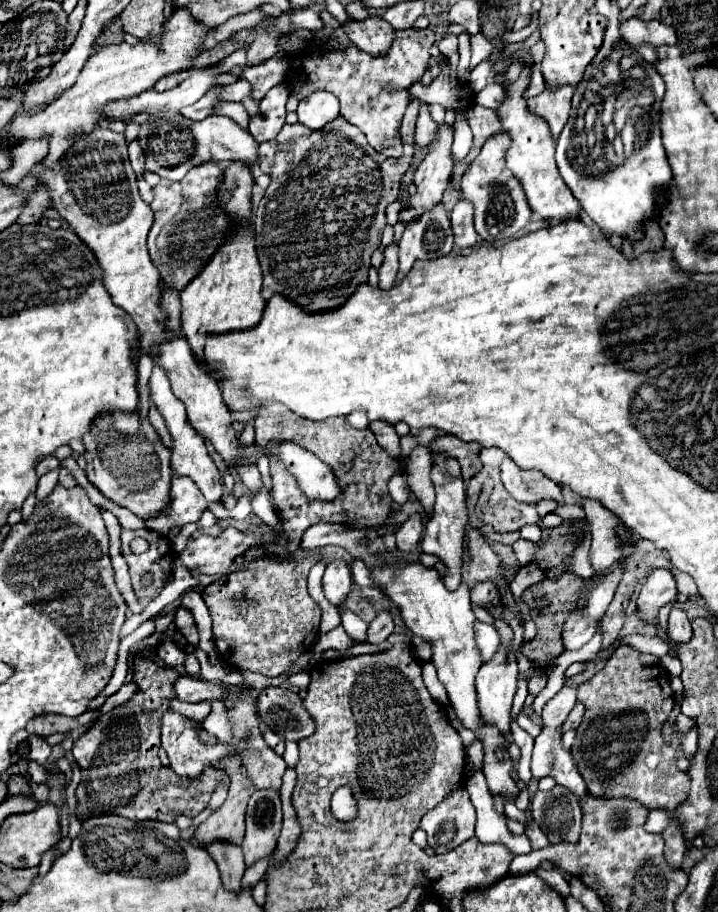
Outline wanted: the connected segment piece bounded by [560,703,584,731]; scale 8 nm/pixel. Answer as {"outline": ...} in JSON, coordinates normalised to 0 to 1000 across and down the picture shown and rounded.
{"outline":[[[802,771],[802,773],[799,773],[799,777],[794,780],[791,788],[788,788],[788,795],[783,795],[780,799],[783,799],[783,802],[802,799],[802,797],[808,795],[808,791],[811,791],[811,784],[813,784],[813,773],[811,773],[811,771]]]}

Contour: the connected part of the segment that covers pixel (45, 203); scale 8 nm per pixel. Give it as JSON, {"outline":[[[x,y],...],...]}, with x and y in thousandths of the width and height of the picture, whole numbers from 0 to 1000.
{"outline":[[[58,205],[42,214],[42,218],[36,220],[28,238],[25,238],[25,245],[36,247],[36,245],[53,245],[61,236],[61,231],[70,227],[70,214],[64,214],[64,209],[58,209]]]}

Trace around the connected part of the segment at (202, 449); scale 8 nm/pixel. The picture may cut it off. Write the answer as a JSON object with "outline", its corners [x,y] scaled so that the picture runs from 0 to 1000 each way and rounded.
{"outline":[[[212,389],[212,396],[214,396],[214,402],[212,402],[212,411],[209,411],[209,418],[206,418],[206,424],[209,424],[209,438],[212,442],[217,444],[217,448],[223,451],[223,455],[228,457],[231,462],[231,468],[240,477],[240,484],[242,484],[242,490],[240,490],[240,516],[251,523],[265,523],[276,534],[279,538],[284,541],[284,545],[290,549],[306,549],[309,547],[309,530],[306,530],[306,519],[287,492],[287,486],[284,481],[279,479],[279,475],[262,464],[259,459],[259,448],[256,448],[256,442],[240,431],[240,424],[237,424],[237,416],[231,411],[231,407],[220,400],[217,391]]]}

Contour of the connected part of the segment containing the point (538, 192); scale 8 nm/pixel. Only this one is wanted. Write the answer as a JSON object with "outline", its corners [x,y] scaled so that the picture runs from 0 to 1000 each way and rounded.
{"outline":[[[733,76],[719,91],[710,91],[705,95],[705,111],[694,120],[694,126],[699,130],[699,144],[710,146],[713,150],[713,161],[705,168],[705,181],[716,192],[721,194],[733,218],[738,223],[738,229],[747,238],[758,240],[808,240],[811,225],[799,218],[788,201],[783,198],[774,177],[772,177],[772,152],[766,148],[766,141],[758,130],[749,130],[733,120],[733,111],[727,109],[727,100],[735,95],[738,89],[738,76]]]}

